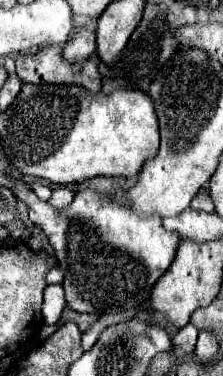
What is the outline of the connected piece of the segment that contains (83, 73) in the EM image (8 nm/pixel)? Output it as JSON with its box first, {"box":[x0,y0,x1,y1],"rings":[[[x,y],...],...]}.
{"box":[16,46,102,94],"rings":[[[44,46],[36,54],[16,58],[16,74],[32,84],[78,84],[96,94],[102,86],[98,56],[84,62],[68,62],[54,46]]]}

